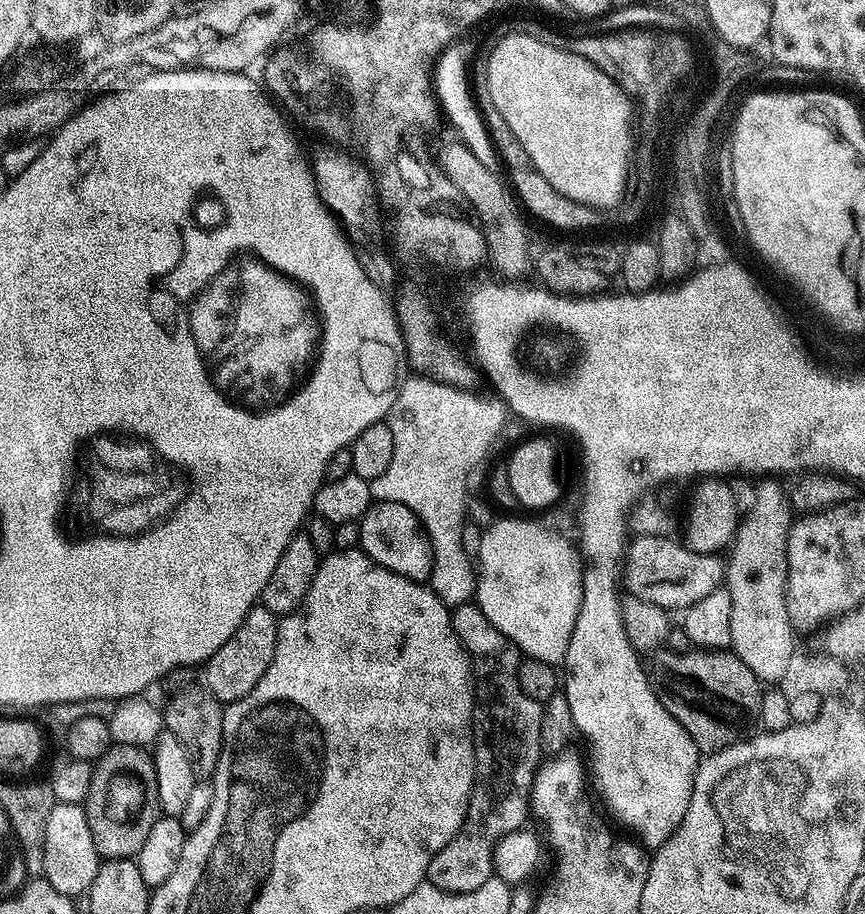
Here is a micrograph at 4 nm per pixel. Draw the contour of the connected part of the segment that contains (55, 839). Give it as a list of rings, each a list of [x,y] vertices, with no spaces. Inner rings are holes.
[[[56,803],[46,820],[44,835],[44,876],[50,886],[54,886],[54,890],[63,896],[83,897],[94,882],[101,863],[102,857],[94,846],[83,804]]]

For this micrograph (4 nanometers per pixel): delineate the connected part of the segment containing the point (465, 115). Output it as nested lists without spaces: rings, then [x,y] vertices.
[[[469,31],[454,43],[449,44],[437,56],[437,61],[433,67],[433,93],[441,113],[443,115],[444,113],[446,114],[449,122],[458,132],[457,137],[468,147],[473,156],[483,166],[492,172],[496,172],[500,166],[500,159],[490,139],[483,117],[476,105],[469,80],[470,67],[468,68],[468,62],[473,58],[480,44],[480,38],[477,34],[477,31]]]

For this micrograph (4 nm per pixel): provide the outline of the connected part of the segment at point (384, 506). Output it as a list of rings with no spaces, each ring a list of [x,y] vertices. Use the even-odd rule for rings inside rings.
[[[382,500],[373,503],[371,508],[359,520],[359,547],[374,562],[386,566],[386,570],[394,570],[402,578],[410,578],[421,582],[431,581],[432,578],[432,544],[424,533],[420,519],[406,506],[398,502]]]

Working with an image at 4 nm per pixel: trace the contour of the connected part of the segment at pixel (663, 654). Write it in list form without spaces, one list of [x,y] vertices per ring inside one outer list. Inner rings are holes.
[[[728,650],[668,651],[661,651],[655,657],[656,665],[650,668],[650,676],[660,701],[688,731],[701,753],[717,752],[731,744],[739,744],[757,731],[765,689],[746,662]]]

